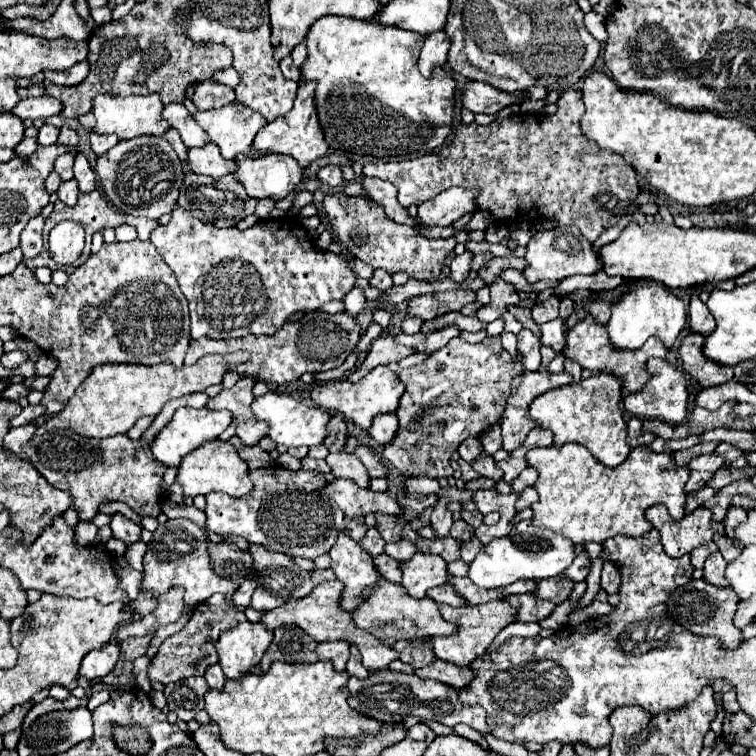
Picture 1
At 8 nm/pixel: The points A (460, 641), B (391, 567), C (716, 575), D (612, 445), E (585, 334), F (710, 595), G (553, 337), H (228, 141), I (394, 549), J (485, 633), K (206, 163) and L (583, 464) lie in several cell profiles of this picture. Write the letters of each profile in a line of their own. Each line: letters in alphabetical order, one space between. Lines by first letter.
A J
B
C
D
E
F
G
H
I
K
L

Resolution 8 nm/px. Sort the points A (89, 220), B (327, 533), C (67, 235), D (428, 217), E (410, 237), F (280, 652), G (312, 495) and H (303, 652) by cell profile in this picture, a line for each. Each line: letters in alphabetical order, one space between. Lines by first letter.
A
B G
C
D
E
F H

